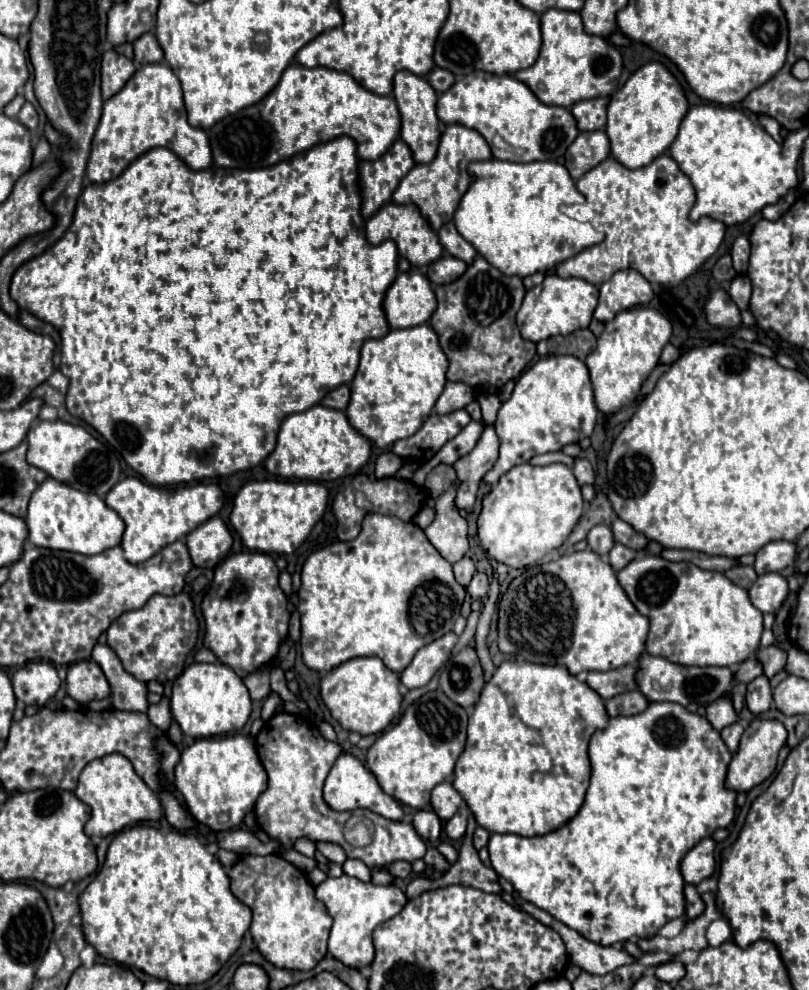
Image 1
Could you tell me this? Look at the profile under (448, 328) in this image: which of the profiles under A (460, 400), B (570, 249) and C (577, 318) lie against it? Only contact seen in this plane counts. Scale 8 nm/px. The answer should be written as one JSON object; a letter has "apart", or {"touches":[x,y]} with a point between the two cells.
{"A":{"touches":[465,383]},"B":{"touches":[499,269]},"C":{"touches":[517,324]}}

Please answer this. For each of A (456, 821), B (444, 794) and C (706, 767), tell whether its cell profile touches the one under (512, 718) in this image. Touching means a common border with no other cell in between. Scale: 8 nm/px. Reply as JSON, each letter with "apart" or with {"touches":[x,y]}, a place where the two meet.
{"A":{"touches":[468,807]},"B":{"touches":[458,791]},"C":{"touches":[581,804]}}

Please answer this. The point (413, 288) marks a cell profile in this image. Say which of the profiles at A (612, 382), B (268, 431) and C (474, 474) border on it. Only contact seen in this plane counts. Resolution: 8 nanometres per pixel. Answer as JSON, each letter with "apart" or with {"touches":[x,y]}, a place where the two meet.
{"A":"apart","B":{"touches":[383,302]},"C":"apart"}

